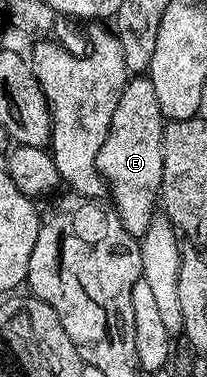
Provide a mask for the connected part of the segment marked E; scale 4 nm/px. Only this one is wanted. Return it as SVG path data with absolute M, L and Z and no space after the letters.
M130 76L123 87L123 95L119 95L119 107L115 107L111 131L99 149L97 170L105 181L108 196L113 196L111 205L123 227L138 239L147 231L159 205L163 179L163 131L166 124L155 87L148 76Z

